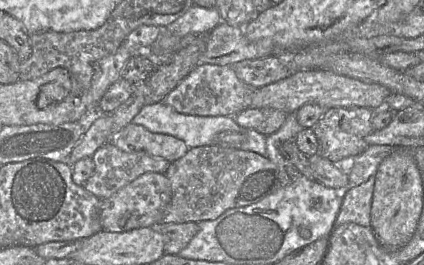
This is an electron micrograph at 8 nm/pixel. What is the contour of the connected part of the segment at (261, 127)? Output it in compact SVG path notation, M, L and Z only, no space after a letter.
M247 108L234 118L240 127L253 129L267 136L277 132L287 117L287 113L273 108Z

